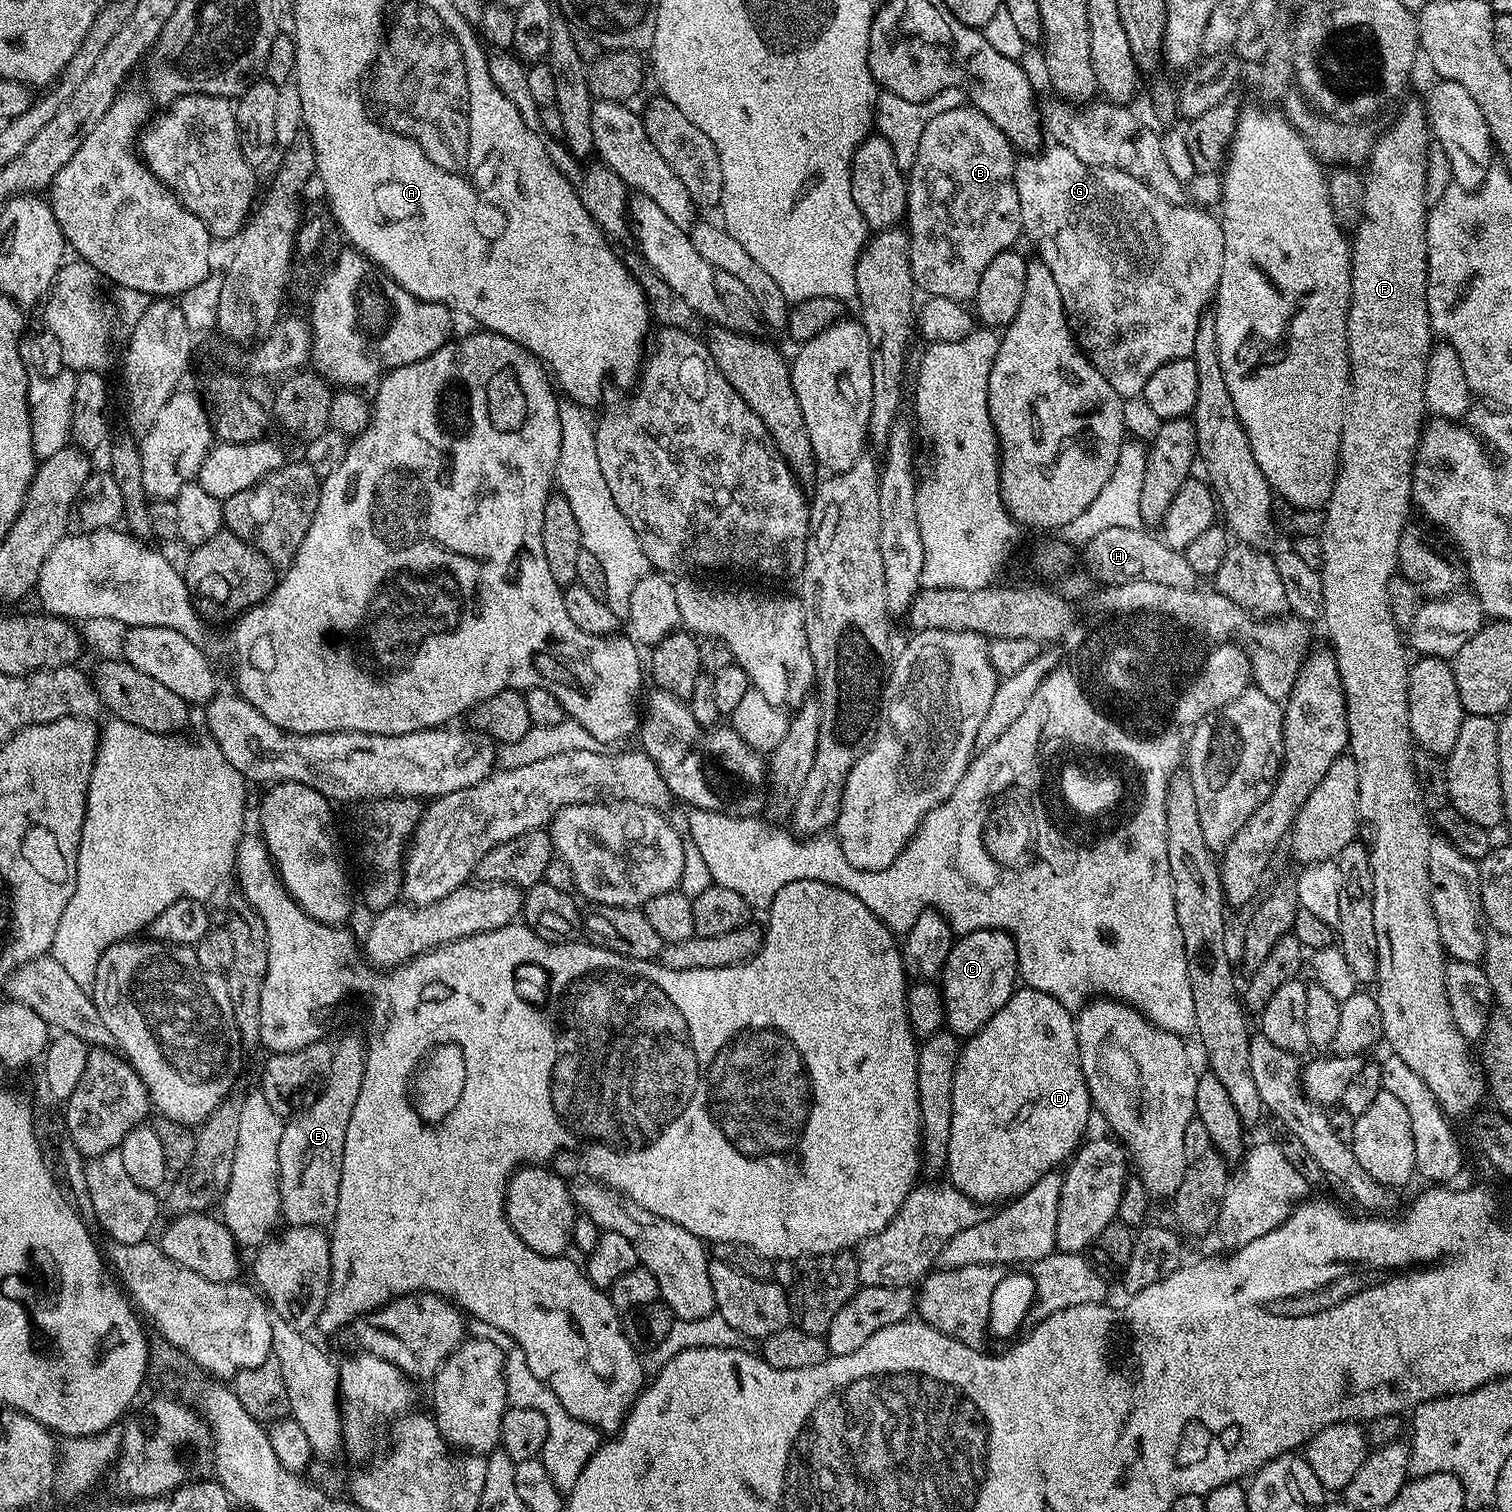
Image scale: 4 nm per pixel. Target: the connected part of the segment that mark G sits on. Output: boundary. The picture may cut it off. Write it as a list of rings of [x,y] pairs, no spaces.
[[[1053,143],[1051,147],[1048,149],[1045,147],[1035,154],[1021,155],[1017,159],[1016,189],[1020,203],[1020,223],[1023,231],[1027,235],[1029,232],[1036,239],[1036,244],[1040,247],[1039,259],[1044,260],[1046,266],[1050,266],[1050,274],[1054,274],[1054,282],[1058,282],[1058,294],[1062,294],[1062,306],[1064,313],[1068,315],[1068,326],[1072,329],[1072,335],[1076,337],[1081,352],[1098,369],[1102,378],[1106,378],[1106,382],[1114,386],[1114,390],[1121,398],[1139,397],[1144,391],[1146,382],[1150,382],[1150,374],[1154,374],[1158,366],[1166,366],[1166,362],[1187,360],[1191,357],[1194,338],[1198,338],[1200,319],[1209,311],[1216,287],[1220,284],[1224,257],[1224,232],[1220,229],[1220,220],[1212,217],[1213,213],[1203,207],[1188,208],[1187,203],[1171,204],[1158,198],[1158,194],[1154,194],[1140,180],[1135,180],[1130,174],[1120,172],[1117,168],[1090,166],[1074,158],[1074,154],[1070,154],[1070,150],[1066,150],[1061,144]]]

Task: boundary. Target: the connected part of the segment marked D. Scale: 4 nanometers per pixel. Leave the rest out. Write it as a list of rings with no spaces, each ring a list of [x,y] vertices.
[[[1024,986],[1013,992],[1011,998],[986,1022],[986,1026],[975,1036],[967,1037],[960,1053],[960,1060],[956,1063],[954,1074],[954,1090],[952,1091],[952,1125],[950,1126],[950,1142],[948,1143],[948,1162],[946,1173],[950,1179],[951,1187],[966,1194],[981,1206],[989,1206],[995,1200],[1011,1202],[1021,1196],[1027,1188],[1034,1186],[1034,1182],[1042,1179],[1047,1172],[1057,1171],[1075,1153],[1085,1139],[1084,1131],[1088,1128],[1088,1115],[1093,1115],[1092,1100],[1088,1097],[1088,1087],[1080,1069],[1080,1055],[1076,1045],[1076,1022],[1073,1013],[1062,1007],[1057,1000],[1050,998],[1050,994],[1039,992]]]

